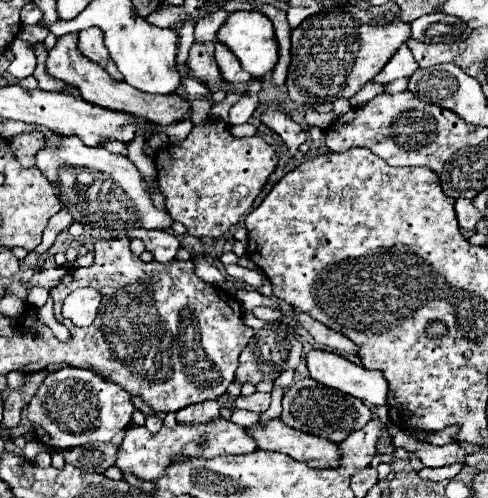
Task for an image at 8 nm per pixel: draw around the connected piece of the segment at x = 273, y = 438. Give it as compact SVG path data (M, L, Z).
M280 418L268 420L264 426L258 424L248 430L258 448L262 450L274 450L292 456L298 462L304 462L312 468L340 468L342 452L336 442L318 438L318 436L308 436L306 432L294 430L286 426Z

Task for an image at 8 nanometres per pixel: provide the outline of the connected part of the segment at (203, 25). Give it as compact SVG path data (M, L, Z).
M216 10L210 16L206 16L204 20L196 22L196 30L194 30L194 38L198 44L216 44L218 42L218 30L224 24L224 20L228 18L226 10Z

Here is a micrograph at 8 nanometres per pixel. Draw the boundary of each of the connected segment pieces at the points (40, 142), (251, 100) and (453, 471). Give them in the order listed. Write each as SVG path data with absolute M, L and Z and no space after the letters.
M24 132L24 134L12 136L8 144L12 146L16 162L22 168L30 168L34 166L34 154L40 150L40 146L44 146L44 136L40 136L40 132Z
M254 80L254 82L248 84L248 96L244 96L234 106L230 106L230 112L228 112L230 124L244 124L244 122L250 120L252 112L260 104L260 96L258 94L260 94L260 80Z
M456 462L456 464L448 464L448 466L440 466L440 468L422 468L418 472L418 476L424 480L436 480L436 482L438 480L452 480L462 470L462 466L464 464Z

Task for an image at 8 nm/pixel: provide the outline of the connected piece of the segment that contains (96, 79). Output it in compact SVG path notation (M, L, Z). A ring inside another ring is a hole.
M74 32L58 38L54 48L48 52L48 62L46 62L48 74L52 74L54 78L60 78L66 84L78 88L80 96L90 104L110 108L110 110L118 110L118 112L130 112L132 116L142 116L148 122L162 124L162 126L184 120L184 114L190 110L190 104L186 100L182 100L178 94L156 96L156 94L140 92L140 90L128 86L126 82L116 82L114 78L108 76L108 72L104 72L104 68L100 68L100 64L84 58L84 54L78 50L76 40L78 40L78 34L74 34Z

